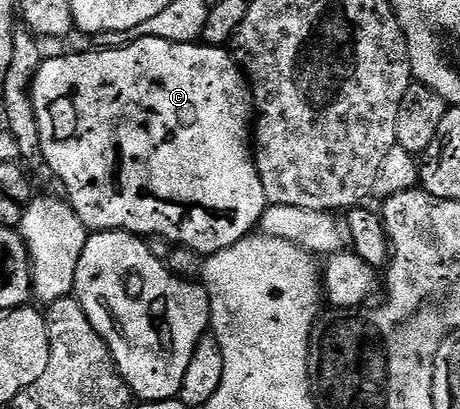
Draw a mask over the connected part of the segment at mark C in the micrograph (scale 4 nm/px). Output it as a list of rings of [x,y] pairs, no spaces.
[[[143,38],[142,40],[134,40],[133,43],[123,46],[122,48],[103,48],[100,50],[84,50],[85,52],[77,52],[74,56],[53,56],[42,59],[39,70],[33,79],[33,105],[35,106],[35,114],[39,122],[39,138],[41,139],[41,158],[42,161],[66,184],[67,187],[73,191],[71,203],[73,209],[77,212],[77,217],[83,221],[86,229],[96,230],[99,232],[111,232],[120,230],[123,232],[131,232],[142,238],[150,238],[149,236],[162,236],[165,240],[170,240],[170,245],[180,246],[182,248],[190,248],[195,250],[203,258],[208,258],[213,253],[223,250],[227,246],[231,246],[235,242],[239,242],[245,236],[250,235],[260,225],[261,216],[265,213],[267,201],[263,194],[263,182],[257,173],[257,166],[255,163],[255,152],[245,139],[250,139],[251,136],[251,121],[255,116],[255,109],[253,106],[253,94],[249,86],[248,79],[241,70],[240,64],[236,63],[228,51],[221,46],[210,46],[204,42],[191,44],[172,44],[163,38]]]

